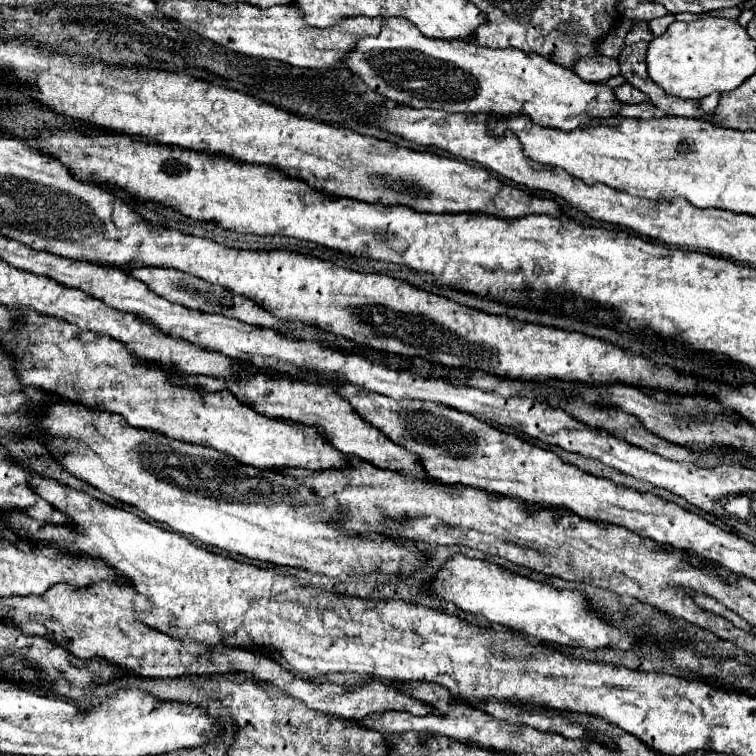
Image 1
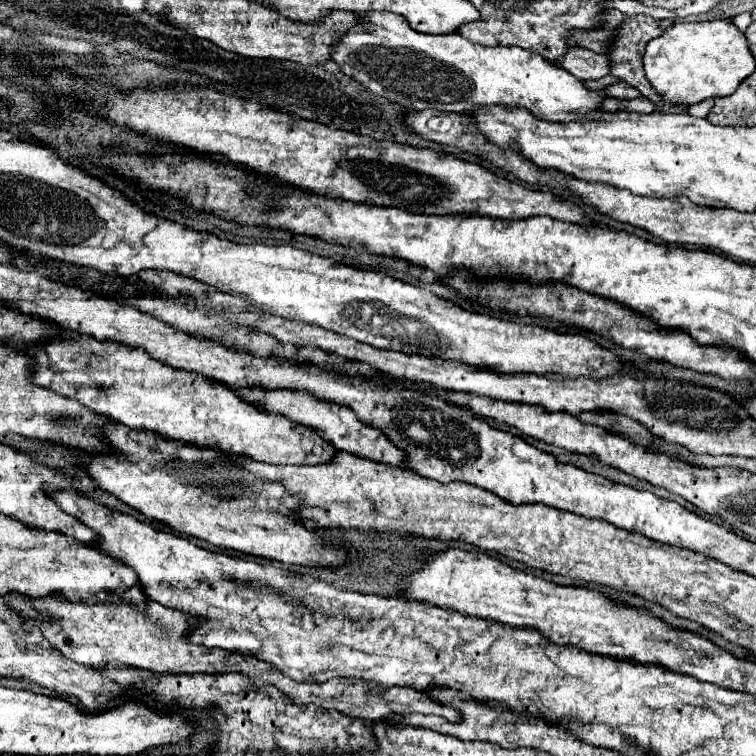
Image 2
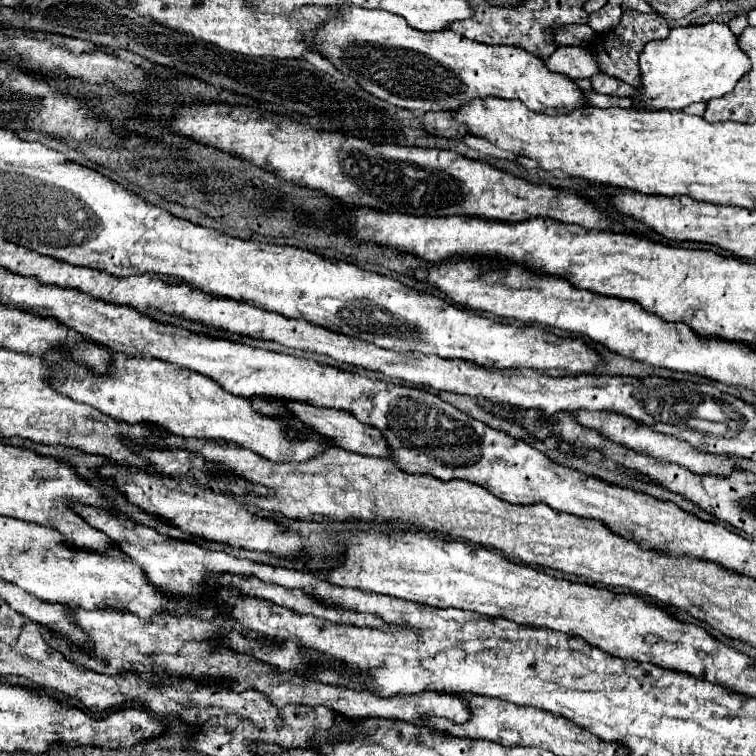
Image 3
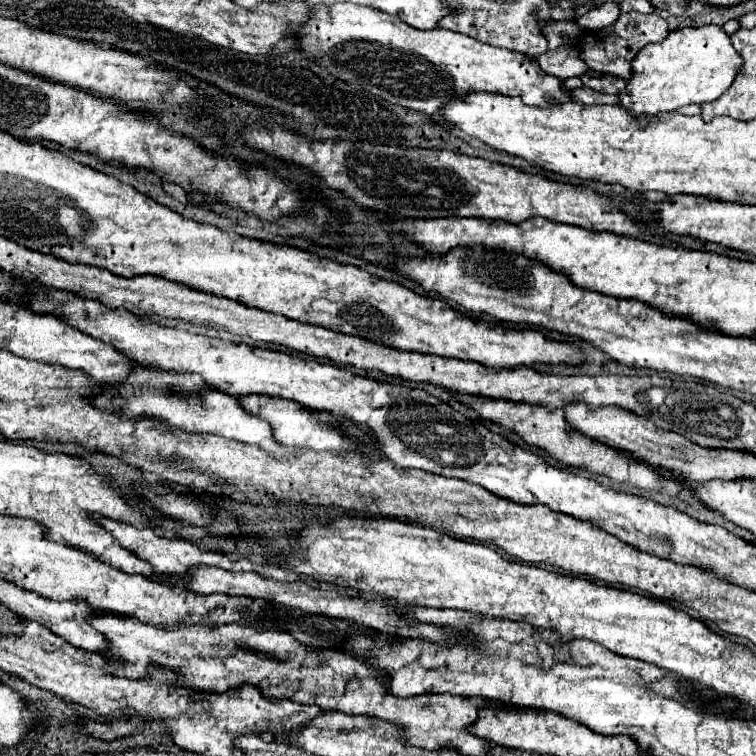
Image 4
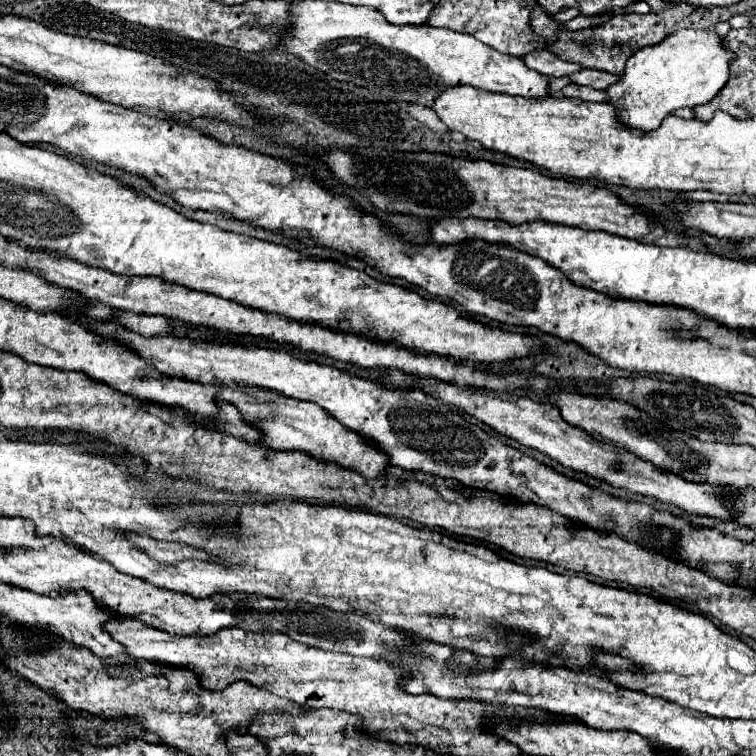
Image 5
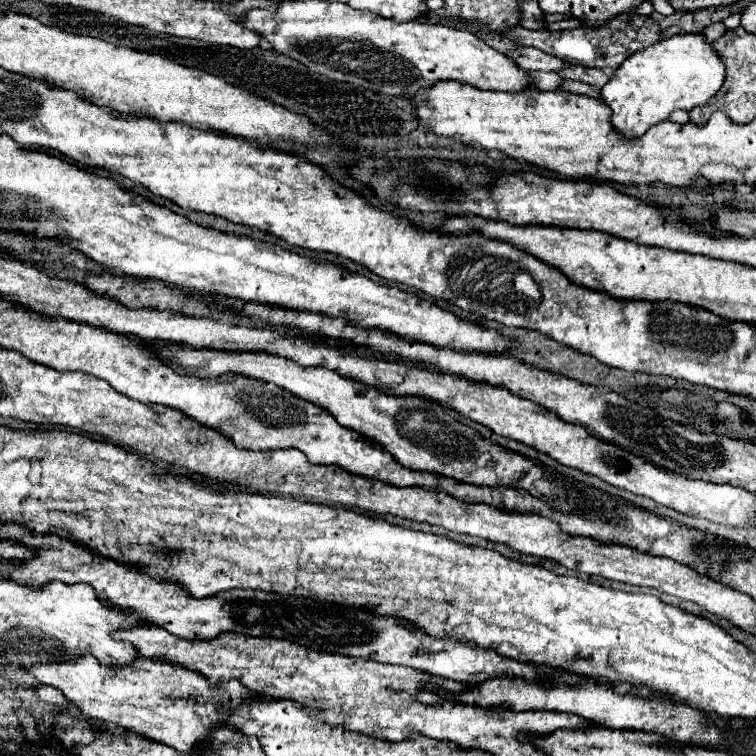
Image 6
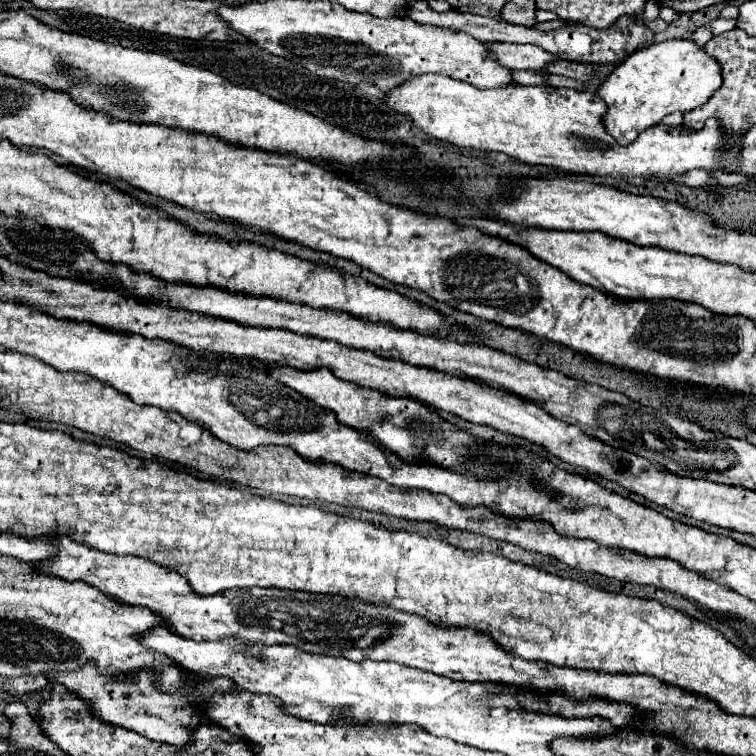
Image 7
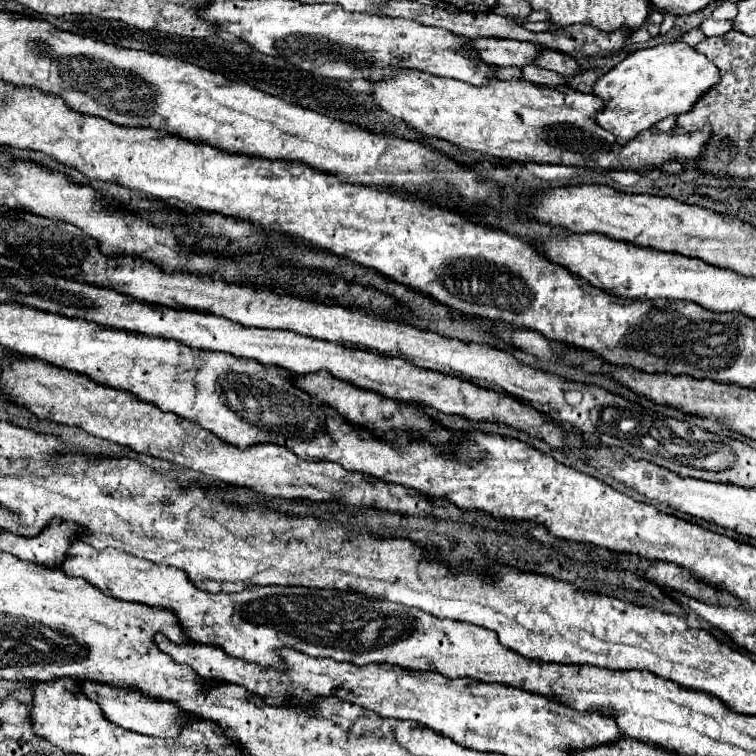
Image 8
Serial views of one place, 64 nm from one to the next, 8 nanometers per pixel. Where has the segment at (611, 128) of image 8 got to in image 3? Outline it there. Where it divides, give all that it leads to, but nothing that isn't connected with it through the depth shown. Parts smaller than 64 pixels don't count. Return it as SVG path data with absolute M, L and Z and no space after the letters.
M708 22L702 26L672 28L668 38L660 42L648 42L644 52L640 54L638 66L640 66L640 86L636 86L636 92L630 96L630 100L634 102L634 108L638 110L682 110L692 102L708 102L708 100L728 94L736 86L736 80L740 80L750 70L750 60L738 48L736 36L730 32L726 24Z

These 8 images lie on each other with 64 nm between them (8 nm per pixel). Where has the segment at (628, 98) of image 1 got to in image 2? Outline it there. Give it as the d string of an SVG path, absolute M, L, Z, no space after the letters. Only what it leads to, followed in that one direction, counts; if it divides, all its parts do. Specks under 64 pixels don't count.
M626 82L610 84L604 88L604 92L606 92L606 96L612 96L612 98L638 98L640 96L640 92Z

